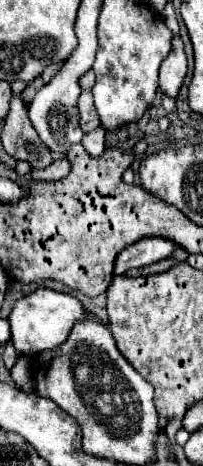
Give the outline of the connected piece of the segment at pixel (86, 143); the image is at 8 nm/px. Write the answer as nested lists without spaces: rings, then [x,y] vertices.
[[[97,128],[93,132],[87,132],[81,140],[81,146],[91,154],[91,156],[101,156],[105,150],[105,128]]]

